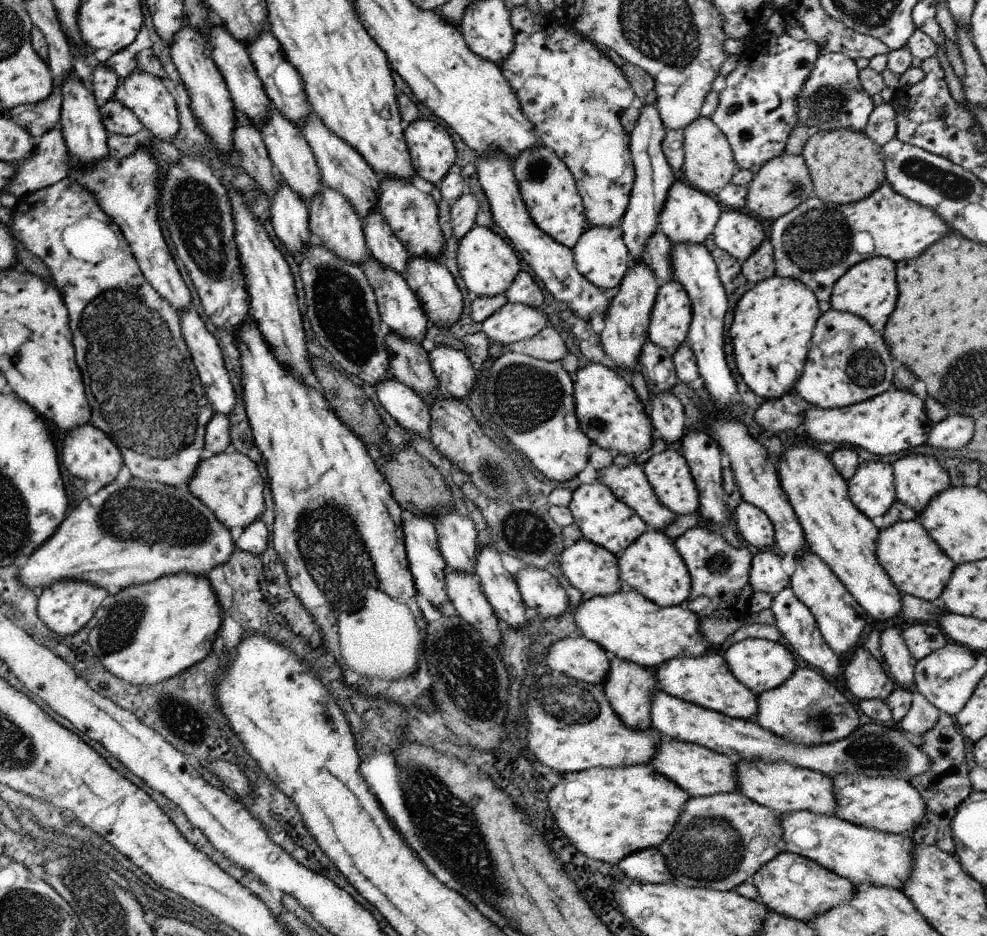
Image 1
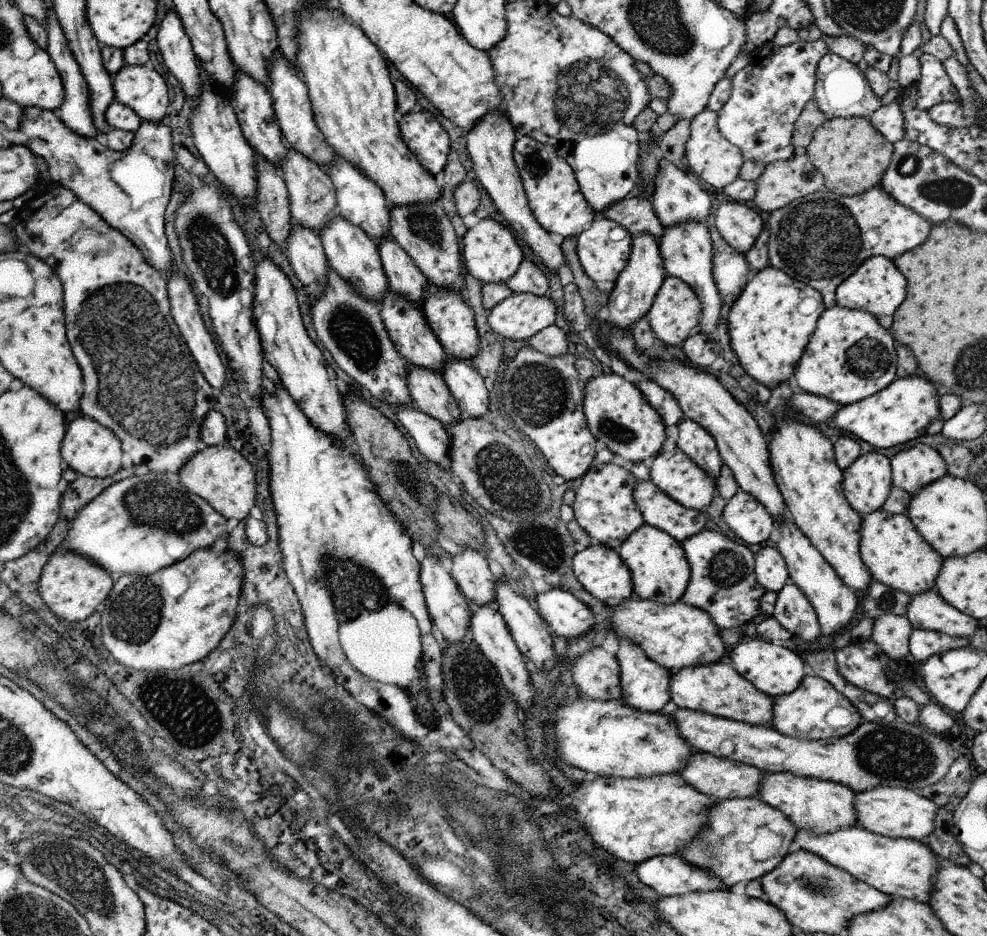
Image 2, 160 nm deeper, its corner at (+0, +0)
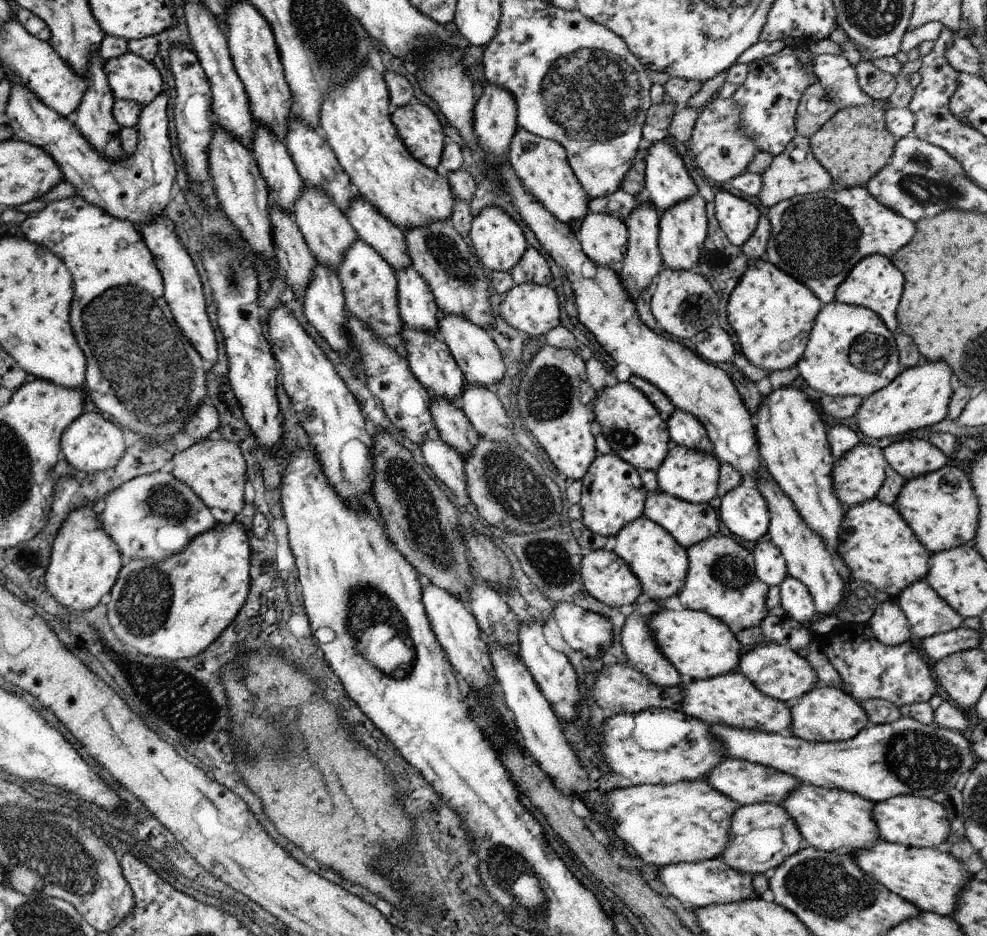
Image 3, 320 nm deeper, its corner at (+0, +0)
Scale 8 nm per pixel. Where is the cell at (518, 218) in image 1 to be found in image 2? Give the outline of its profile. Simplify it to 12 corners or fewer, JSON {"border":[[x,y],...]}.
{"border":[[494,109],[468,131],[477,183],[558,275],[565,256],[540,226],[513,157],[518,137]]}

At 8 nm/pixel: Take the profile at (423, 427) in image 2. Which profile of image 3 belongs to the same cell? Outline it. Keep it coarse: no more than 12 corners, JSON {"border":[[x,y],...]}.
{"border":[[436,428],[419,446],[426,466],[460,502],[470,502],[461,454]]}

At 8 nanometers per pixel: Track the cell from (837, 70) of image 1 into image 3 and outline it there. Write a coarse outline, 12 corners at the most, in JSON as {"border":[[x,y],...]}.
{"border":[[844,55],[813,57],[813,72],[839,110],[884,107]]}

